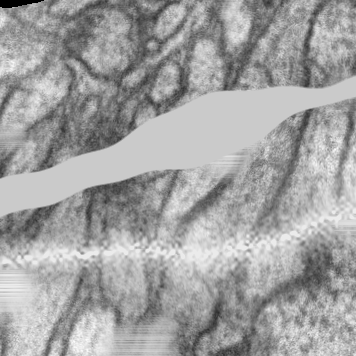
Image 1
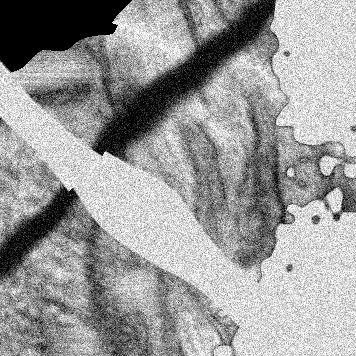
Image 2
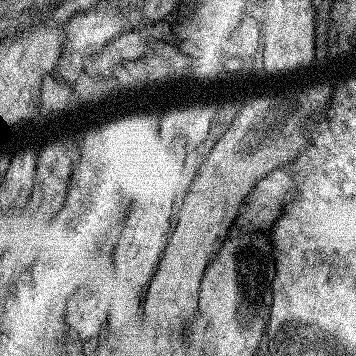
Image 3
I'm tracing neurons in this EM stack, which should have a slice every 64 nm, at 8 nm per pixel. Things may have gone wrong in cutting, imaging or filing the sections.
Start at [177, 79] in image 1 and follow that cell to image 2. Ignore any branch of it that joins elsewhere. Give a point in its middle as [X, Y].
[255, 268]

